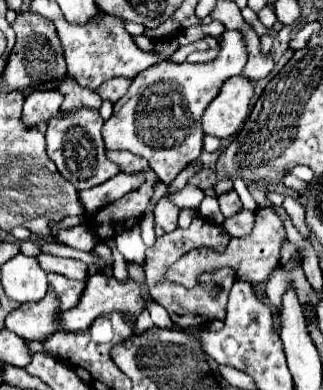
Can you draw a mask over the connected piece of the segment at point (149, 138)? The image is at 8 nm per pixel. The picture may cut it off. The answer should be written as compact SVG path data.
M225 32L223 34L223 50L219 52L217 60L213 60L213 62L207 62L207 64L189 64L189 62L175 64L175 62L167 60L167 62L159 62L159 64L151 66L149 70L143 70L141 74L137 74L137 78L133 78L127 94L121 100L117 100L117 104L113 106L113 116L101 128L105 148L107 150L129 150L137 156L143 156L149 162L149 166L155 170L159 180L165 184L171 184L175 180L175 176L189 162L197 160L201 150L203 150L201 114L205 112L209 102L219 94L223 82L229 76L237 76L243 72L245 62L247 62L247 52L245 52L241 32Z

